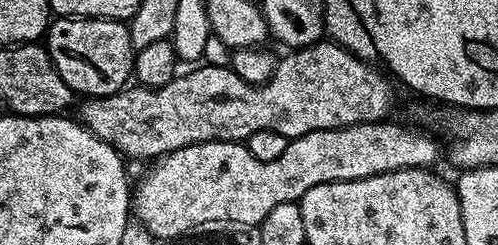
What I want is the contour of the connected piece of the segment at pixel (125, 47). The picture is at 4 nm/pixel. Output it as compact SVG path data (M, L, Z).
M56 17L51 20L46 32L46 46L62 81L66 81L66 85L70 85L77 96L113 95L116 91L125 90L133 78L134 48L127 22L118 19Z

